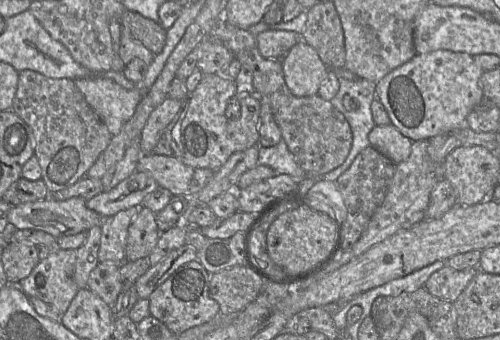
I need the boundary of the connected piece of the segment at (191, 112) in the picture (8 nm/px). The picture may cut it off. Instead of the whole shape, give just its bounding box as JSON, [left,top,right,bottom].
[163,74,261,171]

